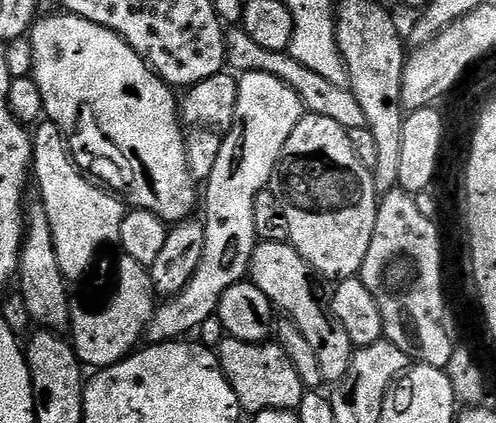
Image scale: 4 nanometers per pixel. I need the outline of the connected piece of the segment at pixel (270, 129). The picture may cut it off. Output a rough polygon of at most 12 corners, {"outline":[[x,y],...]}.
{"outline":[[274,74],[238,80],[202,192],[194,278],[152,313],[148,344],[195,333],[248,276],[254,198],[306,114]]}

